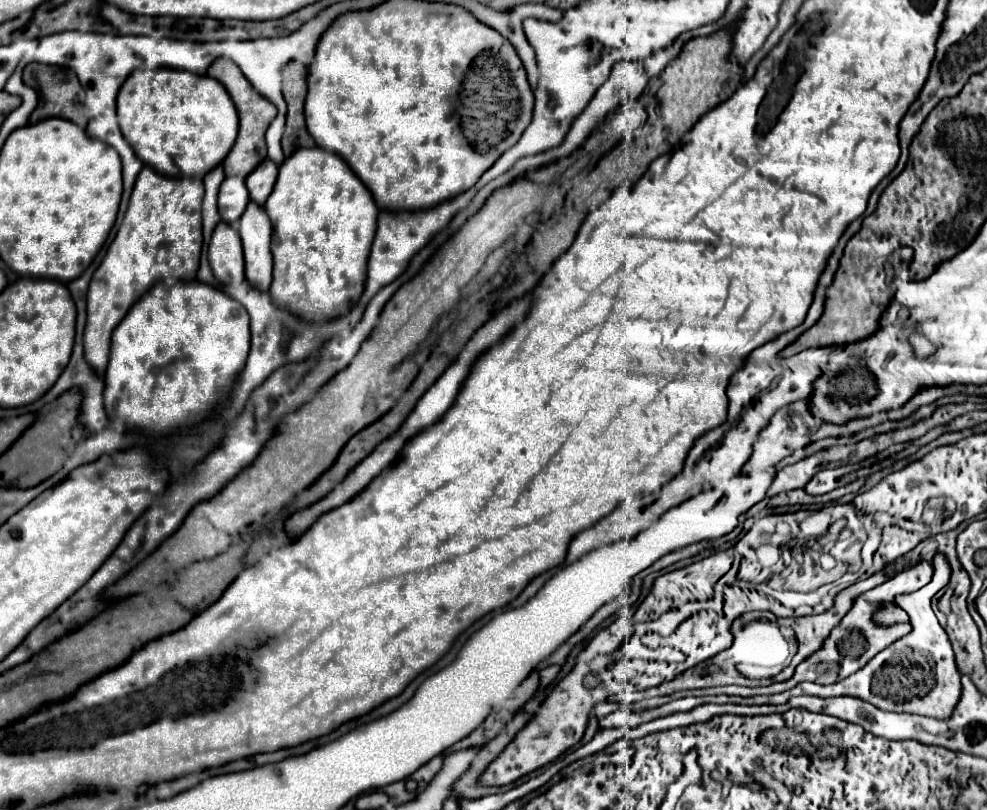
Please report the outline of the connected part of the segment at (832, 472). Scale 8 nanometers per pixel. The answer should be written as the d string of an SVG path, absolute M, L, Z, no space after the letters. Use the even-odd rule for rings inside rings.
M850 465L846 467L836 467L836 469L824 469L820 473L814 475L814 479L804 487L804 491L808 495L824 495L834 491L836 487L840 487L840 479L850 475L854 469Z

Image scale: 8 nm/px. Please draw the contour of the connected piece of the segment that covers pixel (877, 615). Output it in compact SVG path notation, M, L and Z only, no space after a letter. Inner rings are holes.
M882 603L878 611L874 611L872 615L872 621L880 627L890 627L890 625L896 625L896 623L908 623L908 615L898 607L898 605L888 605L888 603Z

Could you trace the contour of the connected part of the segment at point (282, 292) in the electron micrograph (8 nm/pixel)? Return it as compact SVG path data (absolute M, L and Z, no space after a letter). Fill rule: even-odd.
M304 147L294 151L290 157L284 159L284 163L278 167L278 179L276 185L272 189L272 195L268 197L268 201L264 203L264 209L272 221L272 255L274 255L274 279L270 285L270 295L274 299L276 305L280 305L282 309L288 309L296 315L302 317L316 317L316 319L332 319L336 315L342 315L344 311L348 311L356 299L360 297L362 289L364 289L364 277L366 277L366 261L368 261L368 253L370 253L370 245L376 233L376 215L378 215L378 207L376 203L372 203L372 193L364 187L364 183L360 183L360 179L356 179L354 171L348 167L348 163L344 163L344 159L340 159L336 153L332 151L324 151L322 147Z

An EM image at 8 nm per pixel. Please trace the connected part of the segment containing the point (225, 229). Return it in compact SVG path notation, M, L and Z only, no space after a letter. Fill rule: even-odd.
M220 221L212 233L208 245L208 261L220 283L242 283L244 281L244 255L238 229Z

